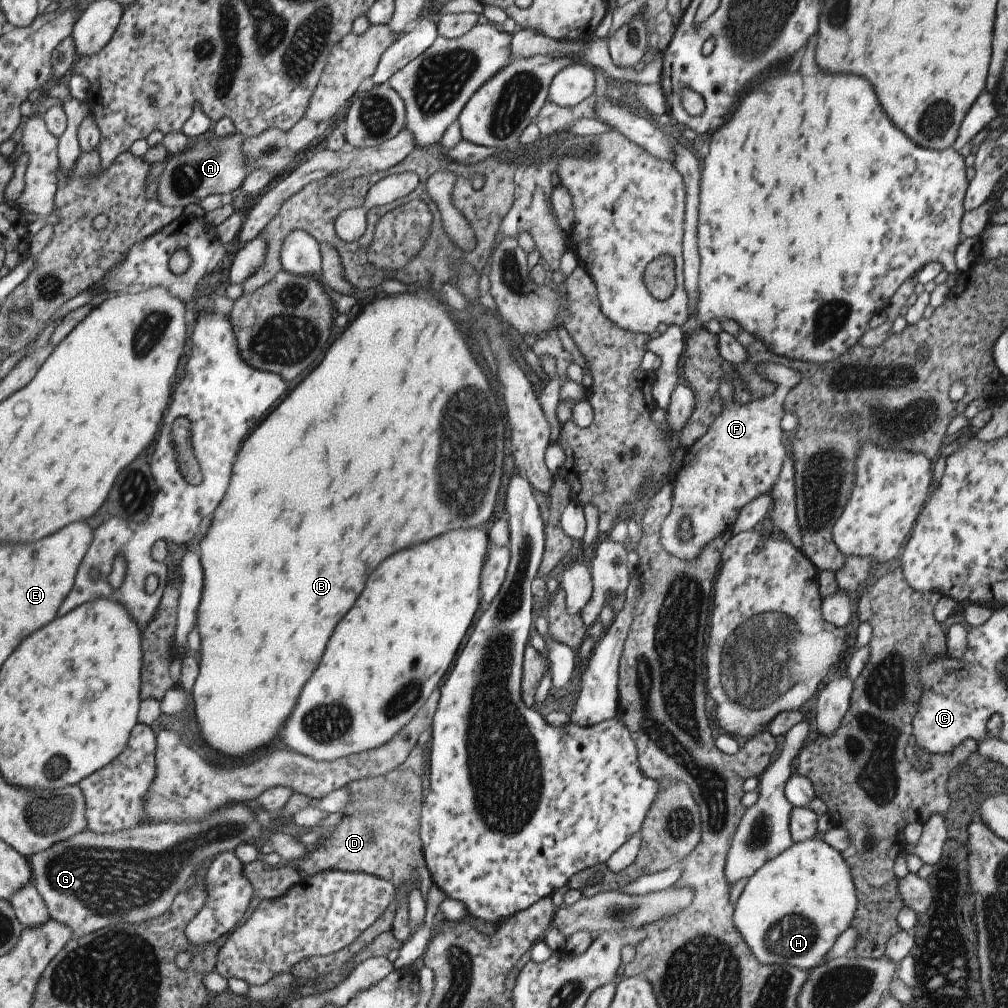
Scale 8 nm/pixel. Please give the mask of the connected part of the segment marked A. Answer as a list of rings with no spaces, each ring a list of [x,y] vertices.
[[[236,131],[230,136],[209,137],[207,134],[195,140],[192,148],[172,156],[167,160],[157,188],[156,196],[164,206],[186,207],[188,204],[200,204],[204,198],[213,194],[228,194],[242,186],[249,173],[248,158],[242,152],[244,134]]]

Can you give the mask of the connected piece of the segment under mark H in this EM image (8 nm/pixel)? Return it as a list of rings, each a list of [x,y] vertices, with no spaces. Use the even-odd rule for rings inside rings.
[[[818,835],[792,842],[790,848],[783,849],[774,860],[766,862],[750,876],[734,906],[733,921],[760,964],[783,964],[808,971],[825,962],[826,954],[838,936],[852,924],[856,908],[858,897],[848,864],[841,853]]]

